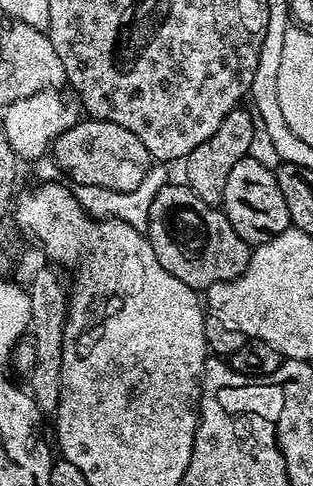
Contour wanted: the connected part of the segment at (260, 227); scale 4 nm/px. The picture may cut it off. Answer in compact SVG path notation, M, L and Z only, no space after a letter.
M251 156L235 163L231 176L227 179L227 187L223 187L221 205L231 227L235 227L235 235L253 247L269 241L276 233L281 233L291 225L287 202L283 200L283 191L279 191L276 172Z

